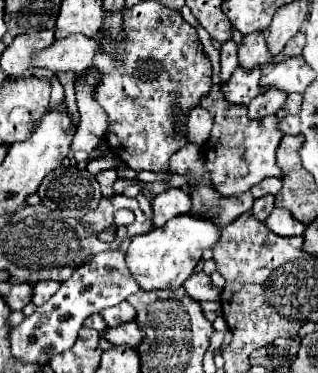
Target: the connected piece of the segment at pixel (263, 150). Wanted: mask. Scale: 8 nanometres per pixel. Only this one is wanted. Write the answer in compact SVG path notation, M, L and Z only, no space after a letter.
M214 83L200 103L204 109L214 111L214 127L204 145L204 155L214 191L232 197L250 191L250 187L266 177L282 177L282 171L276 165L276 149L284 133L278 127L276 115L254 121L246 115L246 105L230 105L222 95L222 85L224 83Z

